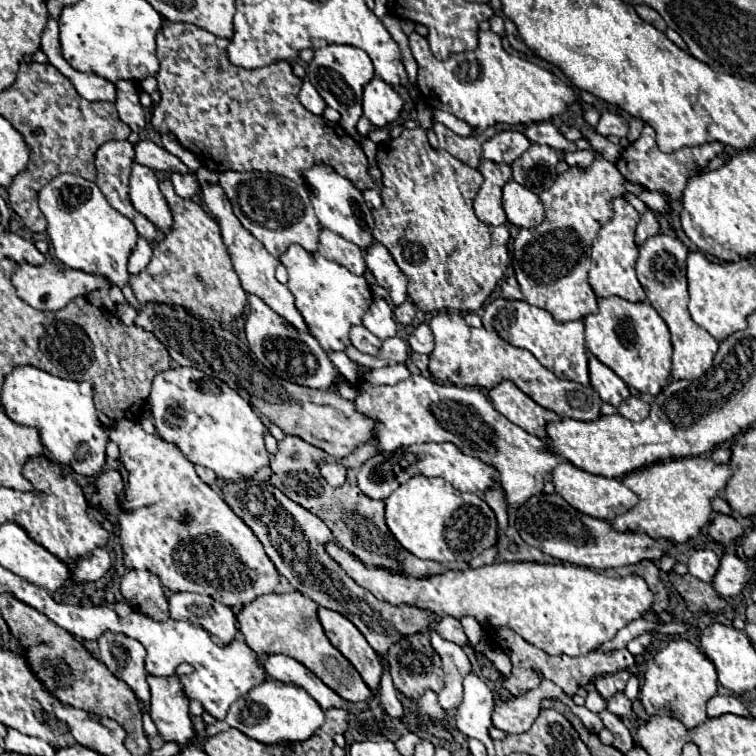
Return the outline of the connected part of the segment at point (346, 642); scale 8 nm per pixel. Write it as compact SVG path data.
M320 608L318 616L332 646L338 648L350 660L350 664L360 672L366 686L370 690L376 690L380 684L382 666L372 646L364 640L364 636L360 636L360 632L356 632L356 626L342 614L332 612L328 608Z

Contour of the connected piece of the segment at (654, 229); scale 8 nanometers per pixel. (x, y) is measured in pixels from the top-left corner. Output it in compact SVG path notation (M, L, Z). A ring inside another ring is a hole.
M646 210L646 214L640 218L640 224L638 224L640 232L646 234L646 236L654 236L660 232L660 224L658 224L658 218L652 210Z

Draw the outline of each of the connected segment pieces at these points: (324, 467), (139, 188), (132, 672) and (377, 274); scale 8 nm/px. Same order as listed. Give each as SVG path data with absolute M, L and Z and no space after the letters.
M318 460L318 470L320 470L320 476L330 484L330 486L342 486L344 480L346 480L346 468L340 464L340 462L324 462L324 460Z
M132 164L130 200L132 200L132 206L142 216L146 216L158 230L162 230L164 234L170 232L172 214L170 214L166 198L162 196L160 188L158 188L158 178L154 176L154 172L150 168Z
M104 632L104 636L100 636L98 648L100 648L100 660L108 666L108 670L124 680L134 694L146 704L146 712L144 712L144 732L148 738L156 736L156 726L148 716L148 700L150 700L150 692L148 692L148 682L146 682L146 668L144 668L144 656L146 650L138 640L132 640L130 636L118 634L118 632Z
M372 244L366 254L366 266L368 270L374 274L376 284L380 284L384 290L388 290L394 306L402 304L406 300L406 286L408 286L408 278L406 274L396 266L396 262L392 260L390 252L382 246L382 244Z

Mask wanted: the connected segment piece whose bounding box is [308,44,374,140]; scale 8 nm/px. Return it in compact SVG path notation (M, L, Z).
M330 44L316 50L314 60L308 64L308 80L326 100L326 104L342 114L340 124L354 140L360 140L360 134L356 134L356 122L362 116L362 88L372 80L372 76L374 76L374 66L370 56L364 50L346 44L344 46Z

